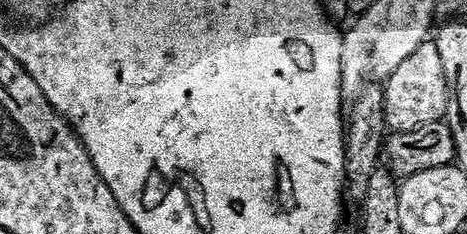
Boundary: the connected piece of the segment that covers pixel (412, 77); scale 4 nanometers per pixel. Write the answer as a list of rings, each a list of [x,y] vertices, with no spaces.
[[[434,41],[422,42],[382,83],[383,107],[385,108],[385,124],[387,130],[412,130],[421,128],[421,124],[433,124],[440,121],[447,112],[449,87],[447,77],[441,68],[441,56],[437,52]]]

